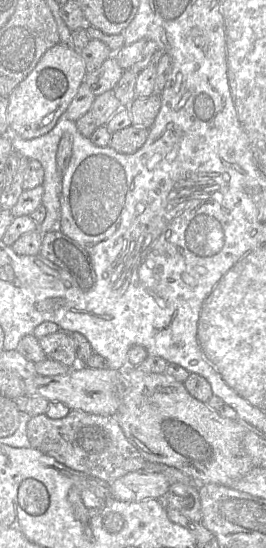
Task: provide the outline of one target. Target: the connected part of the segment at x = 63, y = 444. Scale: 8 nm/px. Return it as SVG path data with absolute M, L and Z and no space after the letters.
M70 410L63 418L52 419L43 413L30 418L26 433L30 447L66 467L106 483L111 483L129 472L142 470L145 463L148 463L127 440L115 416Z

